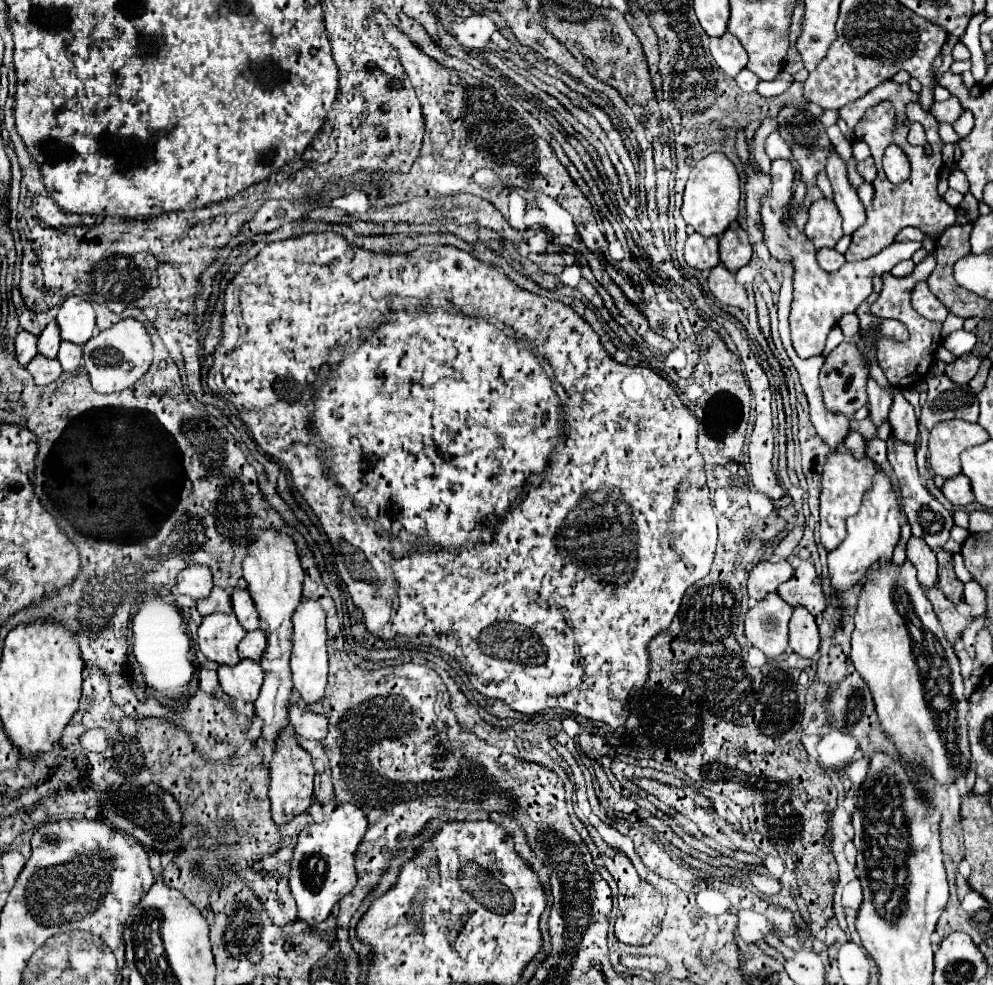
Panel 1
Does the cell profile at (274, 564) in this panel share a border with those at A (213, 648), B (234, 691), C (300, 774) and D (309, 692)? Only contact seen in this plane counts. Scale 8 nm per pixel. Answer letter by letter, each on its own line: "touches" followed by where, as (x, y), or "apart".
A: touches (238, 622)
B: touches (262, 681)
C: touches (278, 739)
D: touches (292, 643)

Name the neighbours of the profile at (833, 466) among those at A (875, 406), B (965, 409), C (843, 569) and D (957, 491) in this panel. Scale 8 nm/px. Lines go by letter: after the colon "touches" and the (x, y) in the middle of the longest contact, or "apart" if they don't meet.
A: apart
B: apart
C: touches (854, 514)
D: apart

